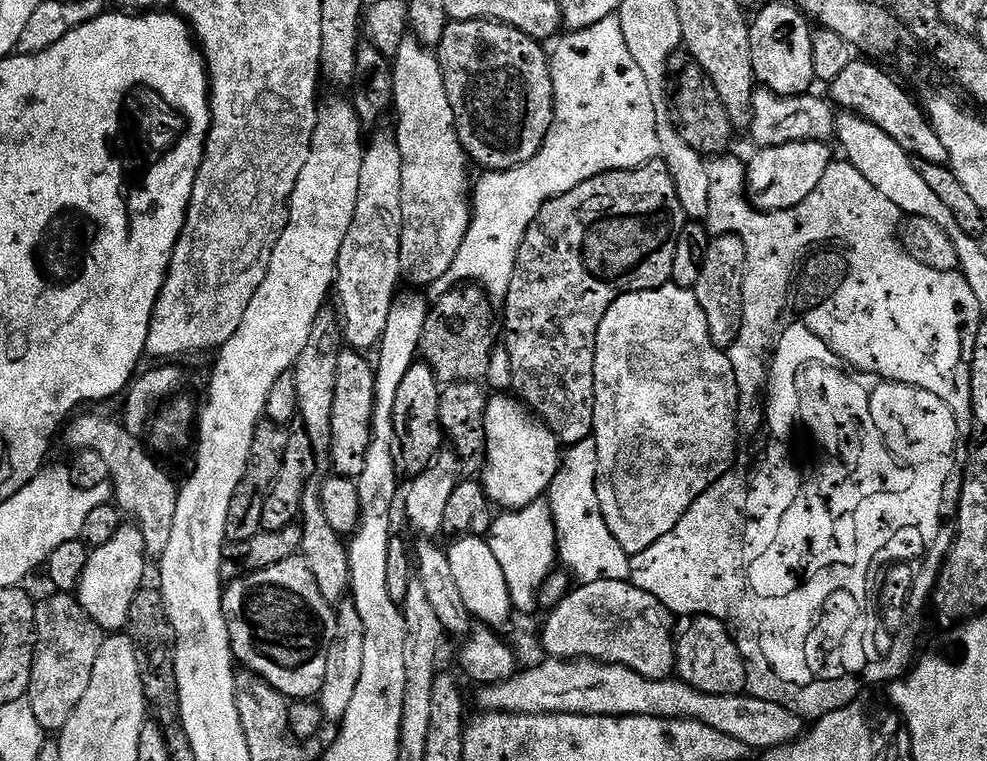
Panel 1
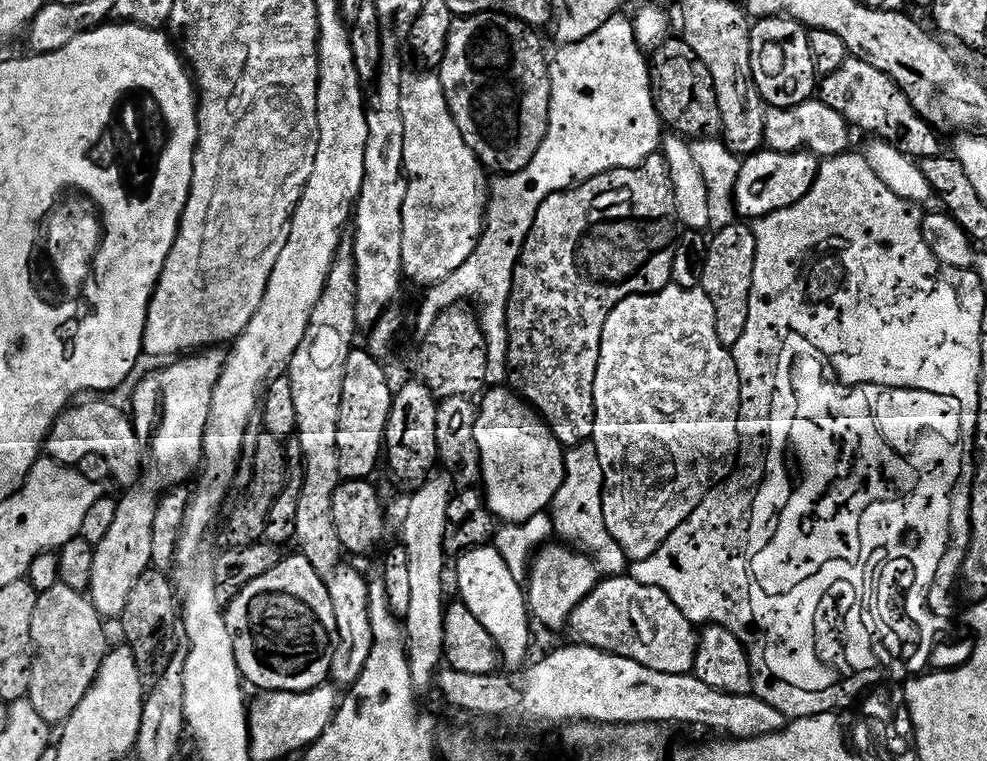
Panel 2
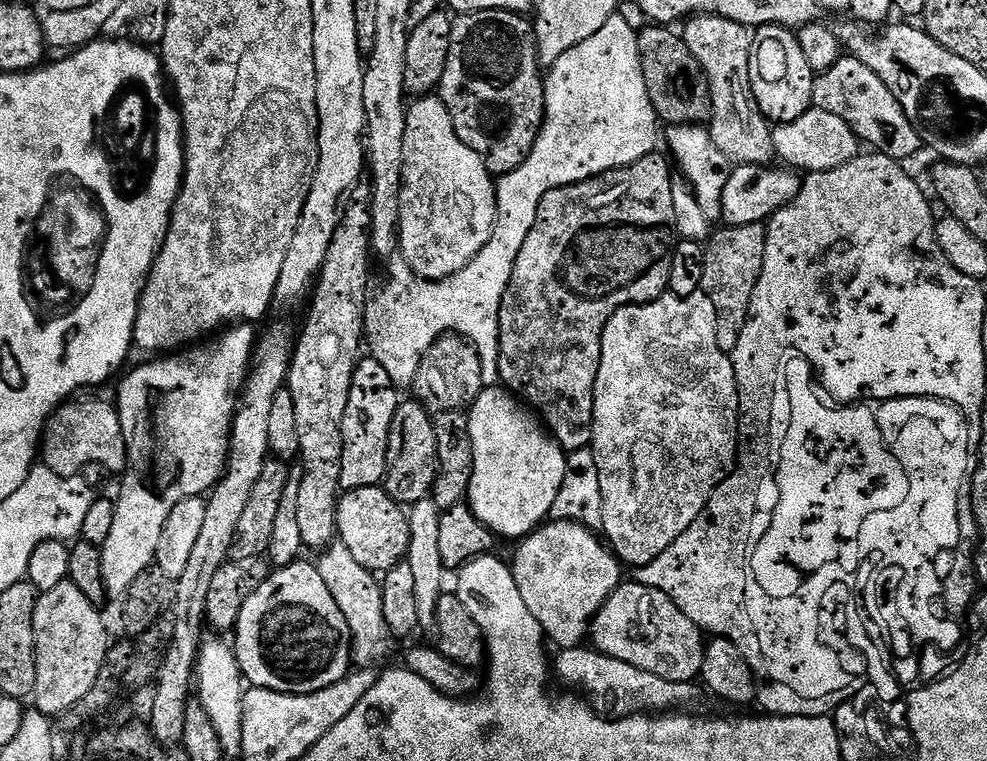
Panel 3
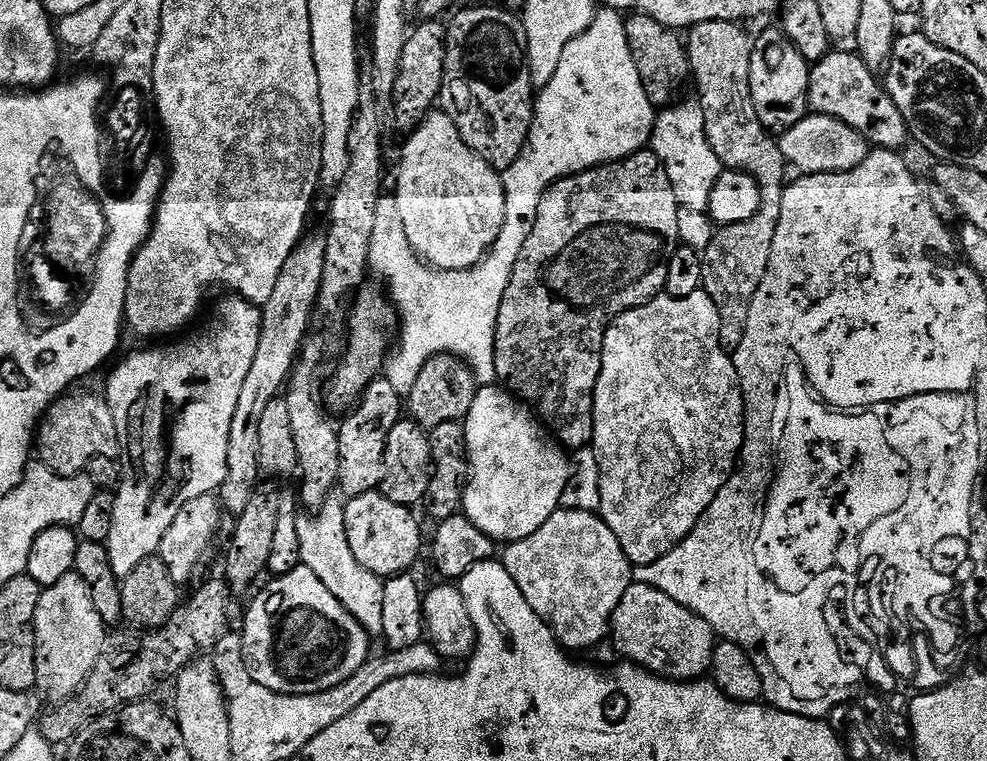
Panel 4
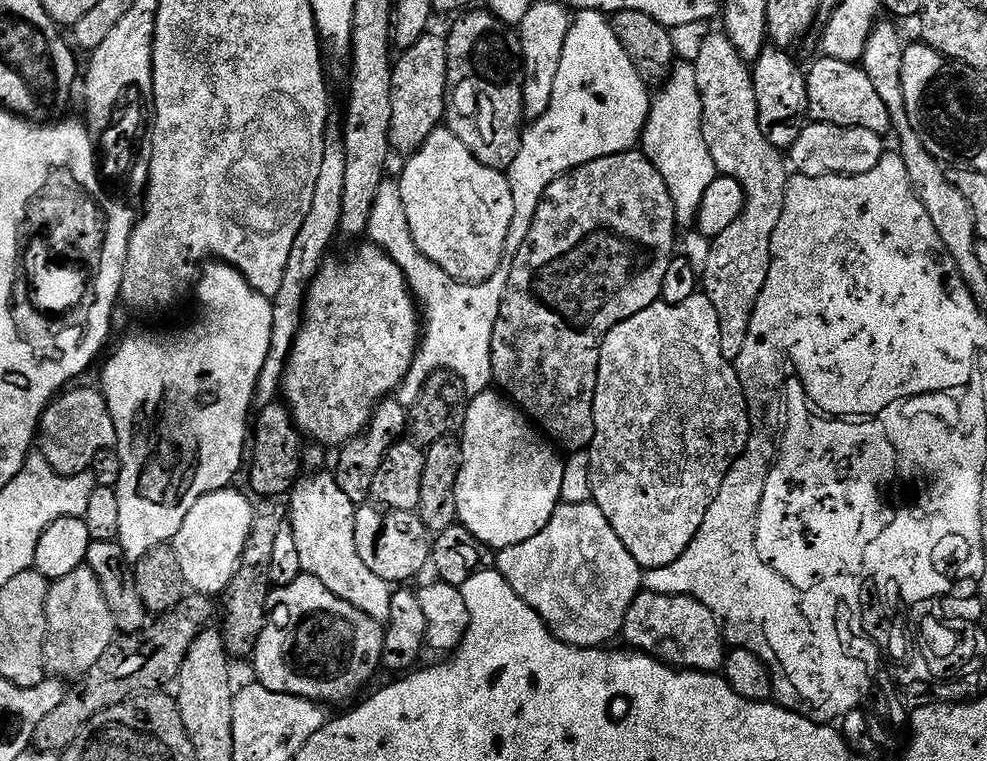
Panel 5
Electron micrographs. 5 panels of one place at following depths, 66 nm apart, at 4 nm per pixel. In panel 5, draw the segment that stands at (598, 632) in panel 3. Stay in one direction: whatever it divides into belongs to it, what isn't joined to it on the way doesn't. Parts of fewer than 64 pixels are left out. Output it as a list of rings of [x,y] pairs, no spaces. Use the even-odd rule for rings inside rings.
[[[641,590],[626,614],[622,636],[632,643],[629,645],[635,651],[655,656],[673,668],[716,674],[724,667],[726,641],[722,625],[715,613],[689,596],[667,596]]]

